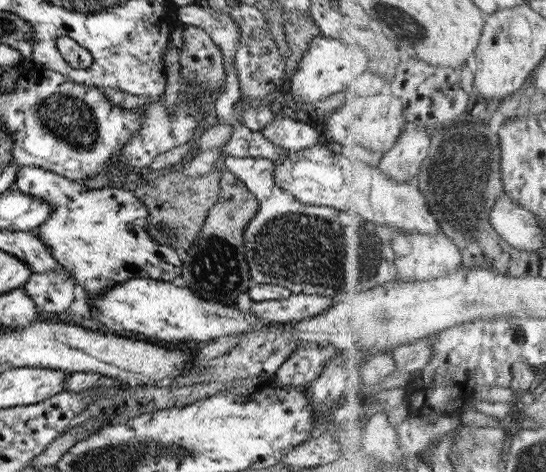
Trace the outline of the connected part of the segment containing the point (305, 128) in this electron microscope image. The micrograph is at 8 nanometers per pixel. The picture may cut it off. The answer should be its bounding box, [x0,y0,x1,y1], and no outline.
[260,111,323,151]

